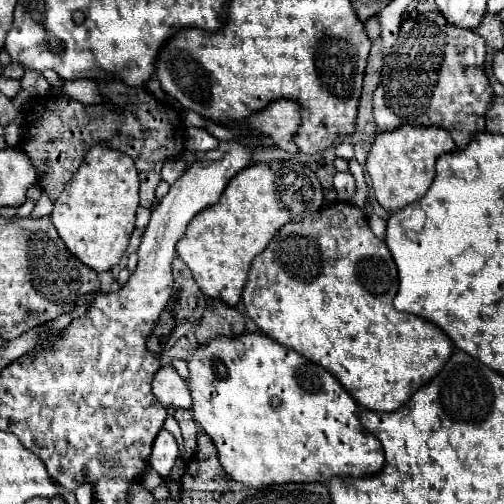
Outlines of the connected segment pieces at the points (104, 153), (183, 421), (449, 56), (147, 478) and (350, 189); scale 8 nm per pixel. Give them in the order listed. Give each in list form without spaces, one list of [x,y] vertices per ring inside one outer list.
[[[92,147],[78,173],[54,201],[50,219],[66,247],[90,269],[108,271],[120,261],[134,231],[138,207],[138,171],[134,161],[108,147]]]
[[[176,409],[174,417],[182,429],[182,437],[184,437],[184,449],[182,449],[182,459],[188,461],[194,453],[196,453],[196,435],[198,435],[198,425],[192,417],[190,409]]]
[[[426,11],[400,27],[398,45],[384,57],[380,83],[372,95],[374,119],[382,131],[398,125],[438,125],[446,129],[456,147],[464,149],[470,135],[484,129],[492,85],[484,73],[486,43],[470,29],[448,23],[442,13]]]
[[[148,467],[148,469],[142,473],[140,483],[142,483],[148,491],[152,491],[154,487],[158,487],[158,485],[160,485],[160,483],[164,483],[164,481],[162,481],[162,477],[160,477],[158,473],[154,473],[154,469],[150,469],[150,467]]]
[[[350,171],[344,173],[336,173],[334,175],[334,189],[338,191],[338,199],[340,201],[348,201],[354,191],[356,191],[356,183],[354,183],[354,175]]]

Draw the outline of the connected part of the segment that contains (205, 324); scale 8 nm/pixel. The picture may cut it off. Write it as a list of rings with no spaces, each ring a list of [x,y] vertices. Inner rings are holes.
[[[212,299],[212,303],[208,305],[210,307],[206,307],[196,329],[198,343],[206,343],[206,339],[214,339],[220,335],[236,337],[244,331],[244,315],[236,307],[230,307],[220,299]]]

